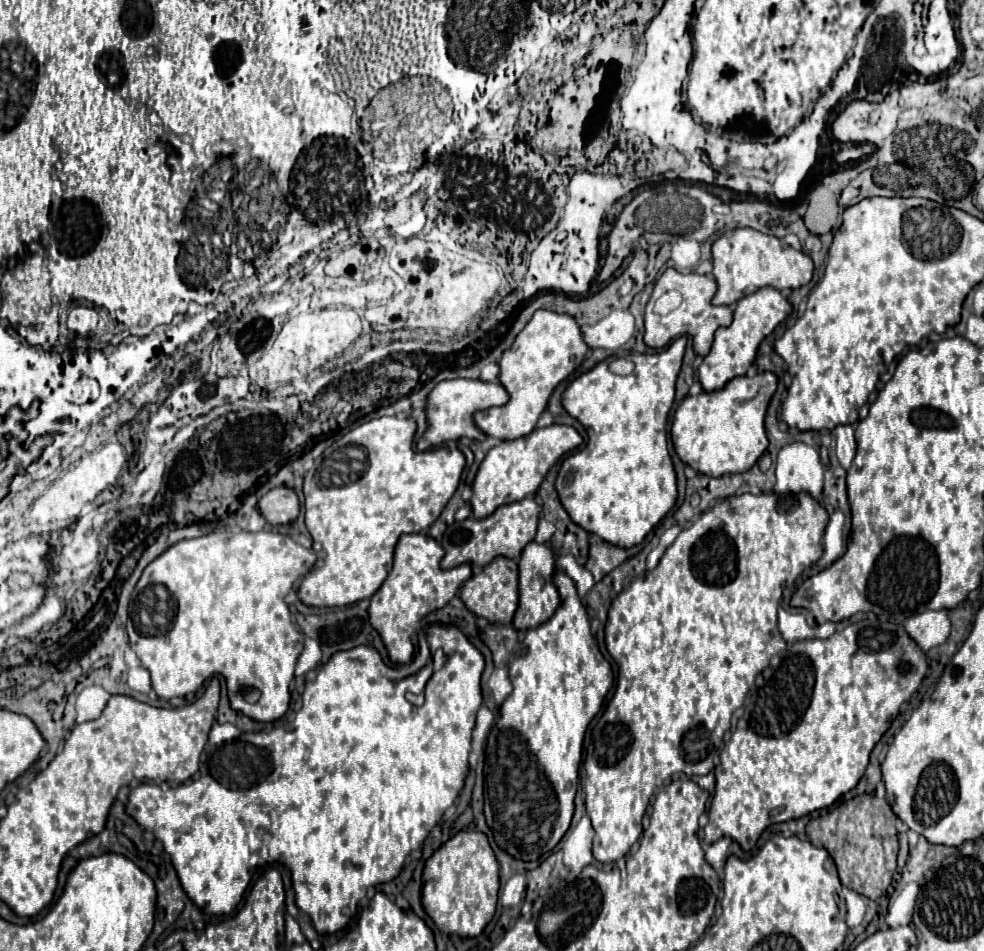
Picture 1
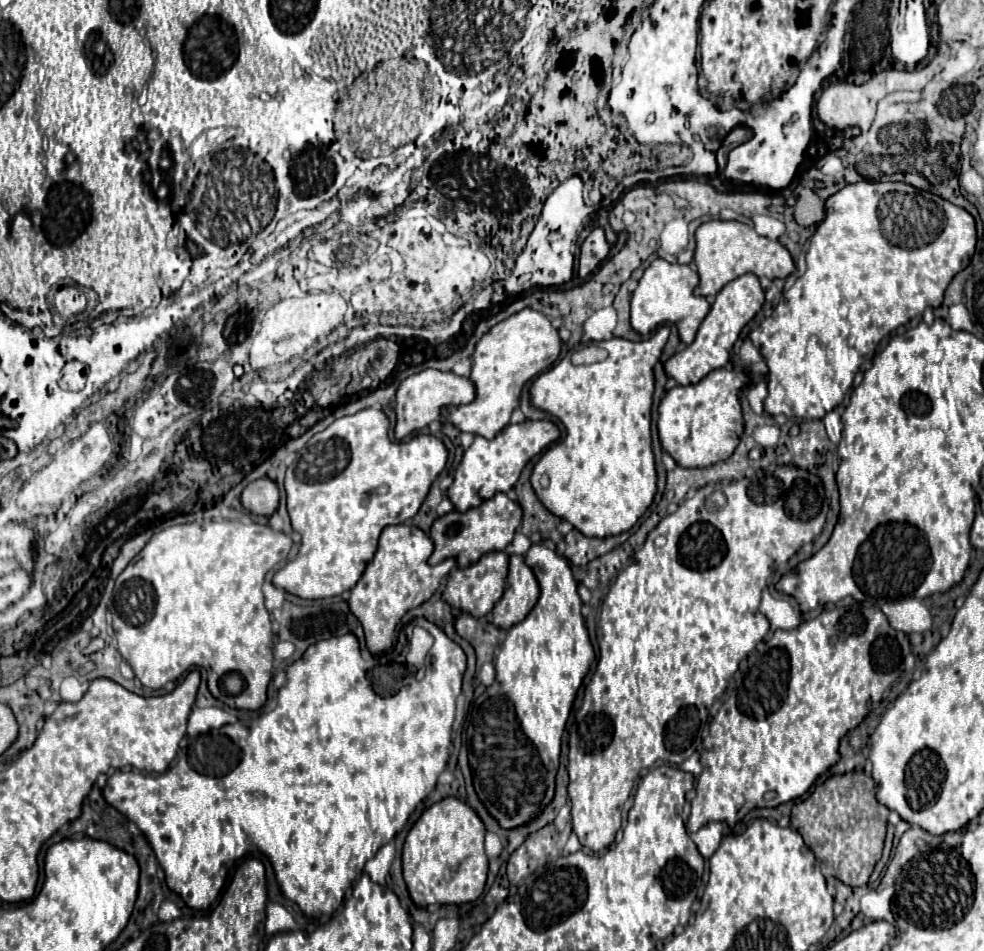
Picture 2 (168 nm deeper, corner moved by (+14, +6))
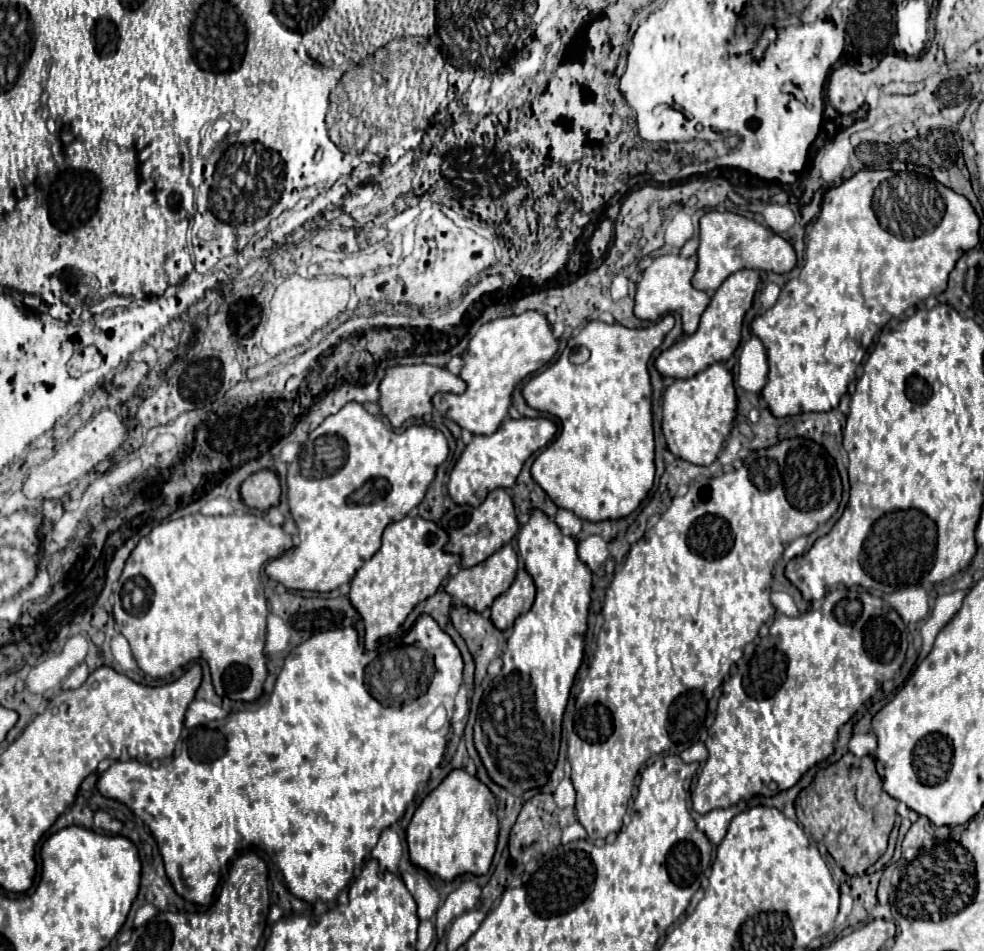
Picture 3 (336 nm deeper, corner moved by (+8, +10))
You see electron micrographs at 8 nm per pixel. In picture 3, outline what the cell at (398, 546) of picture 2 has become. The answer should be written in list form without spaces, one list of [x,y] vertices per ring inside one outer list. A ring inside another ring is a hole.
[[[404,517],[396,523],[390,523],[382,535],[382,547],[376,555],[356,571],[350,581],[350,603],[360,613],[366,635],[366,649],[376,647],[378,639],[394,635],[408,613],[424,599],[434,595],[448,575],[450,567],[458,563],[458,557],[444,551],[448,543],[448,533],[434,521],[422,517]]]

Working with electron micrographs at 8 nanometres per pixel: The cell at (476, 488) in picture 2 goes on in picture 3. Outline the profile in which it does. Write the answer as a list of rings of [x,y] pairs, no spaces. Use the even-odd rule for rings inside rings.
[[[506,419],[496,433],[492,435],[474,435],[472,441],[462,451],[456,461],[450,479],[448,479],[448,495],[454,503],[460,505],[480,505],[484,497],[498,487],[510,489],[524,465],[524,461],[544,445],[548,445],[556,435],[556,425],[550,419]]]

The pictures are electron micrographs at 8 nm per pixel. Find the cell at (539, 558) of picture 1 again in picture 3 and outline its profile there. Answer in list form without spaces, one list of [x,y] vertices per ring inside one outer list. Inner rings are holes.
[[[520,567],[510,589],[502,597],[498,597],[490,607],[490,611],[492,611],[490,619],[492,619],[494,627],[500,631],[512,627],[516,617],[520,617],[522,613],[526,613],[532,607],[534,593],[536,593],[536,587],[534,587],[532,577],[528,575],[528,571],[524,567]]]

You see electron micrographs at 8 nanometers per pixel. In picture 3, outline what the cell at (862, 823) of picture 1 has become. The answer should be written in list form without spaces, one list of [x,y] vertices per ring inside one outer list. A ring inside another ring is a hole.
[[[846,753],[842,761],[818,769],[812,783],[798,793],[796,817],[812,839],[822,841],[826,845],[828,853],[848,875],[862,875],[870,865],[874,865],[884,855],[888,845],[888,835],[896,821],[896,807],[898,801],[882,789],[882,779],[876,773],[874,757],[868,755],[864,759],[856,759],[852,753]]]

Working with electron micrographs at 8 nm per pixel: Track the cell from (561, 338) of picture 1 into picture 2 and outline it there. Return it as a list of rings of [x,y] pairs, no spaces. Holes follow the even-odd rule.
[[[530,307],[514,313],[512,317],[494,325],[474,349],[470,381],[476,387],[476,399],[468,405],[450,407],[444,417],[460,431],[482,435],[486,439],[494,437],[510,423],[512,411],[518,407],[522,387],[542,371],[550,369],[560,357],[560,349],[562,339],[558,329],[544,313]]]

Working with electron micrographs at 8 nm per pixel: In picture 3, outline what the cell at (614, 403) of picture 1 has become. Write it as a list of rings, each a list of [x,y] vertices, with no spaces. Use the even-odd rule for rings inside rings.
[[[664,315],[664,317],[662,317],[662,319],[660,319],[660,321],[658,321],[658,323],[654,323],[654,325],[650,325],[650,327],[642,327],[642,329],[628,329],[628,327],[624,327],[624,325],[620,325],[620,323],[604,323],[604,321],[600,321],[600,319],[596,319],[596,321],[588,321],[588,323],[586,323],[586,327],[584,327],[584,328],[583,328],[583,329],[582,329],[582,330],[581,330],[581,331],[580,331],[580,333],[579,333],[579,334],[578,334],[578,335],[577,335],[577,336],[573,336],[573,337],[571,337],[571,338],[570,338],[570,339],[569,339],[569,341],[568,341],[568,344],[567,344],[567,348],[566,348],[566,350],[567,350],[567,351],[564,351],[564,353],[562,353],[562,355],[560,355],[560,357],[558,357],[558,359],[556,359],[556,361],[554,361],[554,363],[552,363],[552,365],[550,365],[550,367],[546,367],[546,369],[544,369],[544,371],[542,371],[542,373],[536,373],[536,375],[534,375],[534,377],[532,377],[532,379],[530,379],[530,381],[528,381],[528,383],[526,383],[526,385],[524,385],[524,389],[522,389],[522,397],[524,397],[524,401],[526,401],[526,405],[530,405],[530,407],[532,407],[532,409],[538,409],[538,411],[540,411],[540,409],[542,409],[542,411],[546,411],[546,413],[552,413],[552,415],[556,415],[556,417],[558,417],[558,419],[560,419],[560,423],[562,423],[562,431],[560,431],[560,437],[558,437],[558,439],[556,439],[556,441],[554,441],[554,443],[552,443],[552,445],[548,445],[548,447],[546,447],[546,449],[544,449],[544,451],[542,451],[542,453],[540,453],[540,455],[538,455],[538,457],[536,457],[536,459],[534,459],[534,463],[532,463],[532,477],[534,477],[534,481],[536,481],[536,483],[538,483],[538,485],[540,485],[540,487],[542,487],[542,489],[544,489],[544,491],[546,491],[546,495],[548,495],[548,497],[550,497],[550,499],[552,499],[552,501],[554,501],[554,503],[556,503],[556,505],[558,505],[558,507],[562,507],[562,509],[568,509],[568,511],[572,511],[572,513],[574,513],[574,515],[578,515],[578,517],[580,517],[580,519],[586,519],[586,521],[604,521],[604,519],[620,519],[620,517],[626,517],[626,515],[630,515],[630,513],[632,513],[632,511],[634,511],[634,509],[636,509],[636,507],[638,507],[638,505],[640,505],[640,503],[642,503],[642,499],[644,499],[644,497],[646,497],[646,495],[648,495],[648,491],[650,491],[650,487],[652,487],[652,483],[654,483],[654,435],[652,435],[652,403],[650,403],[650,401],[652,401],[652,387],[650,387],[650,377],[648,377],[648,359],[650,359],[650,355],[652,355],[652,351],[654,351],[654,349],[656,349],[656,347],[660,347],[660,343],[662,343],[662,341],[664,341],[664,337],[666,337],[666,333],[668,333],[668,331],[670,331],[670,329],[672,329],[672,327],[674,327],[674,317],[672,317],[672,315]],[[580,346],[584,346],[584,347],[585,347],[585,348],[587,348],[587,349],[590,349],[590,357],[588,357],[588,361],[586,361],[586,363],[582,363],[582,365],[574,365],[574,363],[570,363],[570,359],[568,359],[568,354],[569,354],[569,353],[571,353],[571,352],[570,352],[570,351],[572,351],[572,350],[574,350],[574,349],[576,349],[576,348],[578,348],[578,347],[580,347]]]

